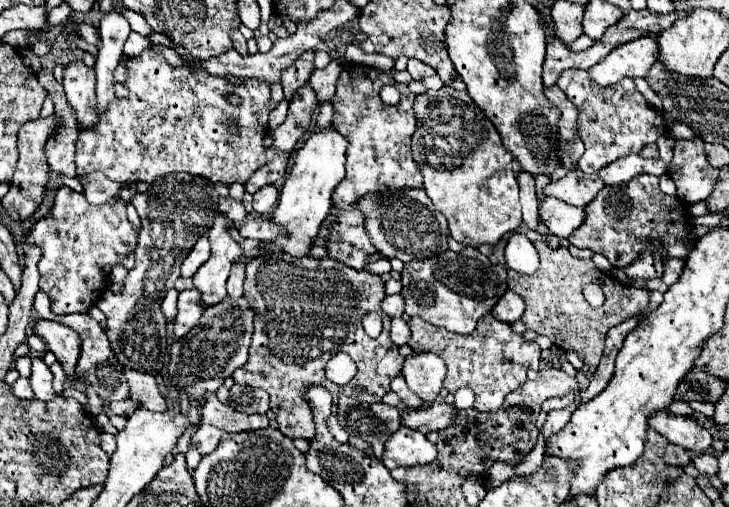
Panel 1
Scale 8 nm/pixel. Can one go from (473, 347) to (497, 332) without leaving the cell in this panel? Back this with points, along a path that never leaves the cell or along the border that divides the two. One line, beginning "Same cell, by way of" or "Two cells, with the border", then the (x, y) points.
Same cell, by way of (482, 332)

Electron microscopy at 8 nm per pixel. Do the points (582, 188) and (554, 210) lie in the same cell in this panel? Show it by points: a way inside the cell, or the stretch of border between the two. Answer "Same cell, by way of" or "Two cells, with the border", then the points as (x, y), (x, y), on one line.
Two cells, with the border (545, 197), (554, 197), (556, 200), (564, 201), (569, 205), (574, 205), (575, 207), (582, 208)

